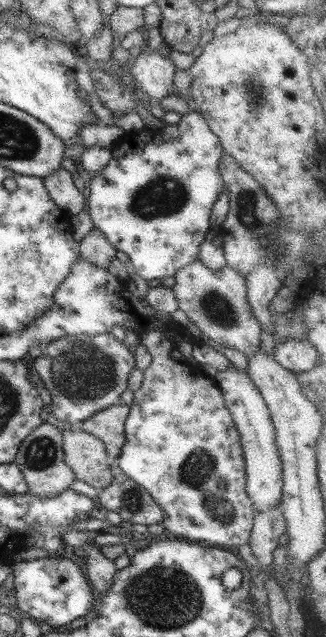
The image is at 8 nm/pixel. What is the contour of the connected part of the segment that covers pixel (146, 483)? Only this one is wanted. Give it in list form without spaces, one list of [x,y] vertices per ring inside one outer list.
[[[148,329],[140,339],[140,343],[148,348],[150,355],[152,355],[152,363],[149,363],[148,367],[144,368],[143,383],[134,391],[134,401],[132,401],[132,405],[129,406],[130,415],[128,415],[128,419],[126,419],[125,423],[126,443],[124,443],[122,453],[120,453],[120,457],[118,457],[115,463],[124,472],[124,475],[127,475],[132,481],[149,491],[149,494],[153,497],[154,501],[160,505],[164,513],[162,525],[164,525],[164,528],[170,531],[170,533],[173,533],[177,539],[216,547],[246,545],[246,543],[249,543],[256,512],[254,511],[255,507],[253,506],[252,498],[246,491],[247,475],[245,472],[244,450],[242,450],[242,444],[240,444],[240,435],[235,427],[234,420],[232,420],[232,414],[230,414],[230,411],[226,408],[222,392],[220,392],[214,380],[209,379],[208,376],[204,376],[199,366],[193,363],[189,364],[184,361],[178,362],[173,360],[170,357],[170,353],[172,349],[174,349],[174,345],[171,341],[166,341],[159,331]]]

